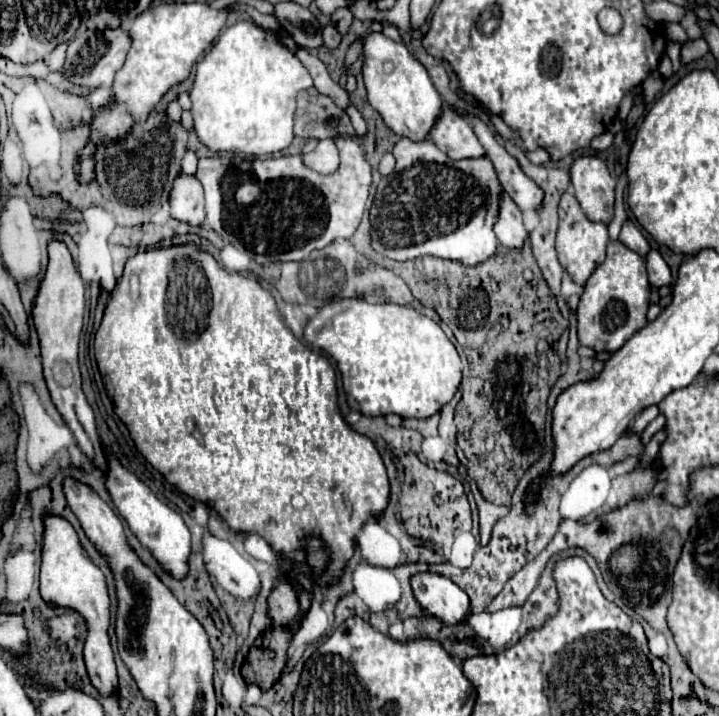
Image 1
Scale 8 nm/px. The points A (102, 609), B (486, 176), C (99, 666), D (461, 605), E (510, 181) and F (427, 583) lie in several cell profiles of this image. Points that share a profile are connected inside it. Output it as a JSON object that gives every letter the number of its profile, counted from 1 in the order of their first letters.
{"A":1,"B":2,"C":1,"D":3,"E":4,"F":3}

